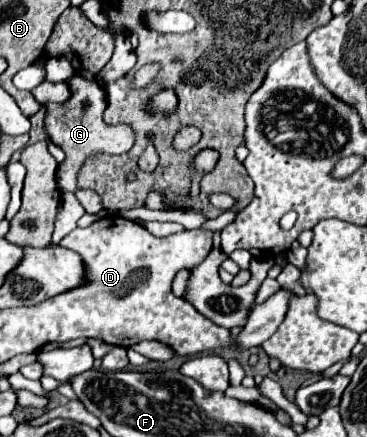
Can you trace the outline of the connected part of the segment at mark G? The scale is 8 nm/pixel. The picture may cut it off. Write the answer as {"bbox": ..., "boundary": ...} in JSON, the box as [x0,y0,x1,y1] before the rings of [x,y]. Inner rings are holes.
{"bbox":[46,74,134,214],"boundary":[[[74,74],[66,80],[70,86],[72,96],[64,104],[48,104],[46,112],[46,134],[54,144],[58,144],[66,152],[66,160],[58,166],[58,186],[62,192],[72,192],[84,206],[88,214],[98,214],[102,210],[102,200],[92,190],[80,190],[76,186],[76,174],[82,162],[98,152],[104,154],[124,154],[134,146],[134,130],[128,124],[122,126],[108,126],[102,120],[102,112],[106,110],[106,90],[96,80],[86,80]]]}

